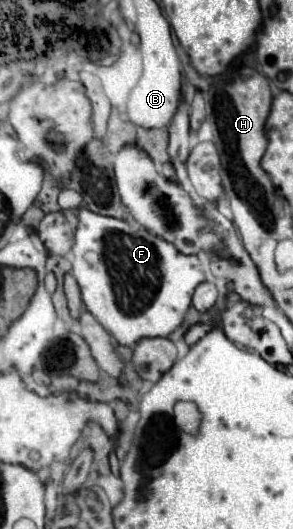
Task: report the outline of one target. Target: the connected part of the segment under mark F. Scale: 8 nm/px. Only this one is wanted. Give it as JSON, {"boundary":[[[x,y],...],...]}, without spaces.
{"boundary":[[[86,207],[78,209],[72,275],[80,285],[86,311],[120,345],[134,345],[148,337],[168,337],[182,325],[194,289],[204,281],[198,255],[182,255],[152,231],[134,227],[124,219],[98,215]]]}

